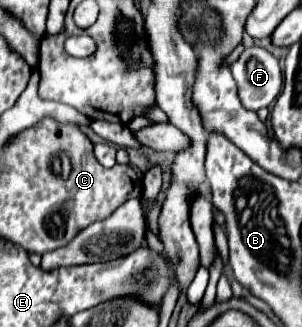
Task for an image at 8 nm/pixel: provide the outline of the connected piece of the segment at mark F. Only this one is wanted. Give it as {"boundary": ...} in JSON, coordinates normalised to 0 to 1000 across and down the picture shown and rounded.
{"boundary":[[[805,156],[791,168],[791,180],[765,199],[765,223],[772,223],[772,242],[791,266],[798,315],[831,339],[858,339],[864,327],[891,327],[937,272],[937,223],[930,223],[924,187],[891,156]]]}

